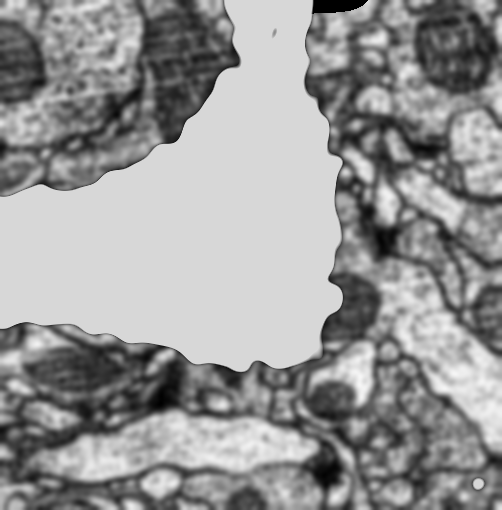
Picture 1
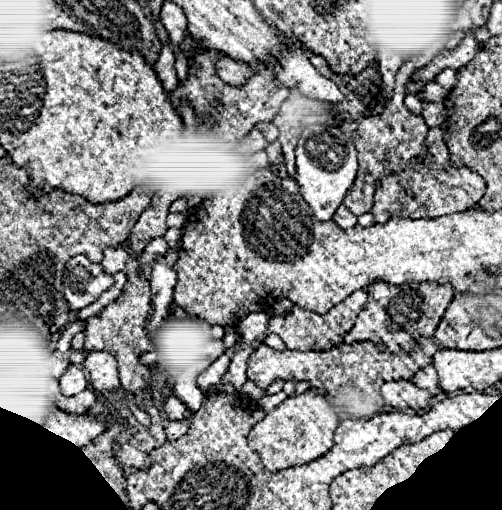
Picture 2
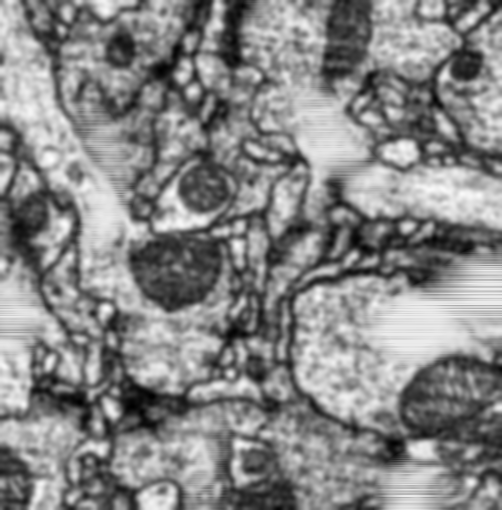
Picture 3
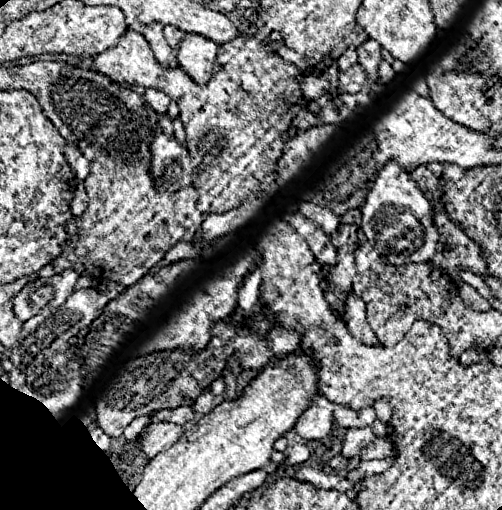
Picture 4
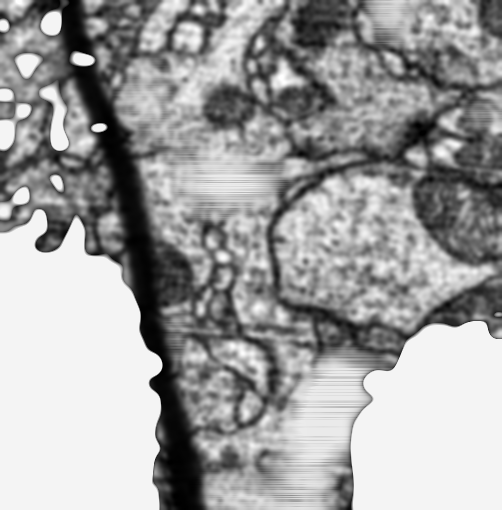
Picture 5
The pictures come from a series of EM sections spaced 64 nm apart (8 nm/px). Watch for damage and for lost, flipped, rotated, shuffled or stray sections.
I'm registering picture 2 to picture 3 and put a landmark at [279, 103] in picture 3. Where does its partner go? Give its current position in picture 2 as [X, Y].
[348, 43]

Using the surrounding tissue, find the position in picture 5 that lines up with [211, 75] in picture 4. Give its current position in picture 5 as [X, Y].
[193, 62]

